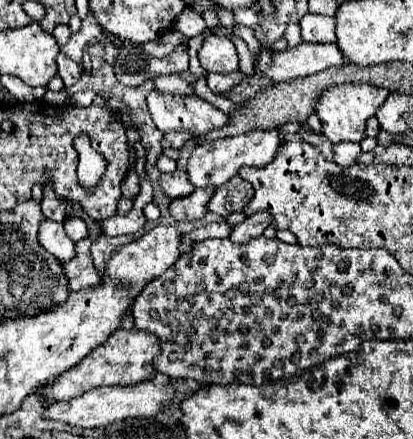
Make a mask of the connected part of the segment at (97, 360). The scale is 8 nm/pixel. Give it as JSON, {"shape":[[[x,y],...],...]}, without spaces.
{"shape":[[[118,329],[114,331],[108,341],[100,347],[96,347],[76,369],[70,369],[68,373],[62,373],[54,383],[38,389],[38,393],[52,401],[68,401],[72,397],[80,397],[80,393],[86,393],[94,387],[112,387],[112,385],[136,385],[140,381],[150,379],[154,373],[154,359],[160,355],[160,341],[152,337],[148,331],[138,329]]]}

